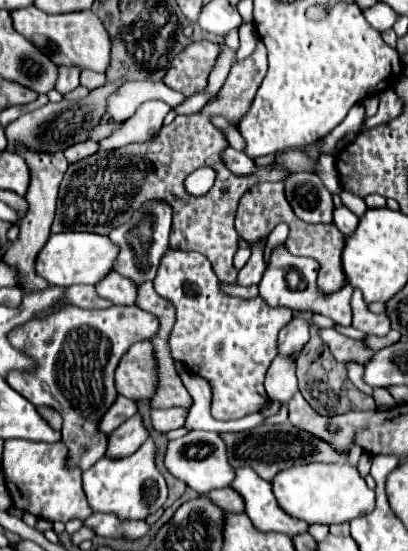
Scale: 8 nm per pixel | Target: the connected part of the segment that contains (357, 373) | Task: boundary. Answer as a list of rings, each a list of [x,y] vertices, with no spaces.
[[[356,362],[346,364],[346,368],[348,368],[348,376],[350,376],[352,384],[354,384],[360,392],[364,392],[364,394],[372,396],[372,388],[370,388],[368,384],[364,384],[364,380],[362,380],[362,376],[364,376],[364,368],[362,368],[360,364],[356,364]]]

